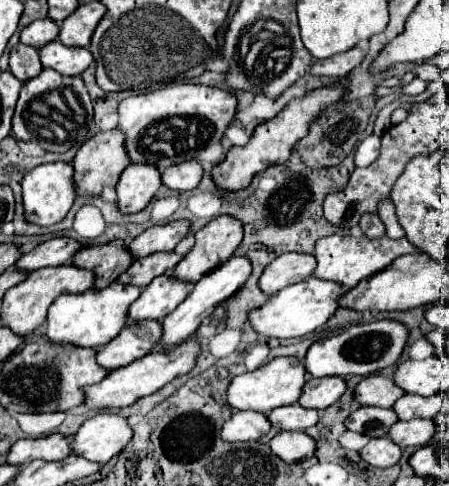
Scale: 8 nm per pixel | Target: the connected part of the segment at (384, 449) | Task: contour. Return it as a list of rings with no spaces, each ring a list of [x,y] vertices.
[[[389,436],[385,438],[371,438],[371,442],[361,450],[361,458],[375,468],[389,468],[395,466],[403,456],[403,448],[395,446]]]

